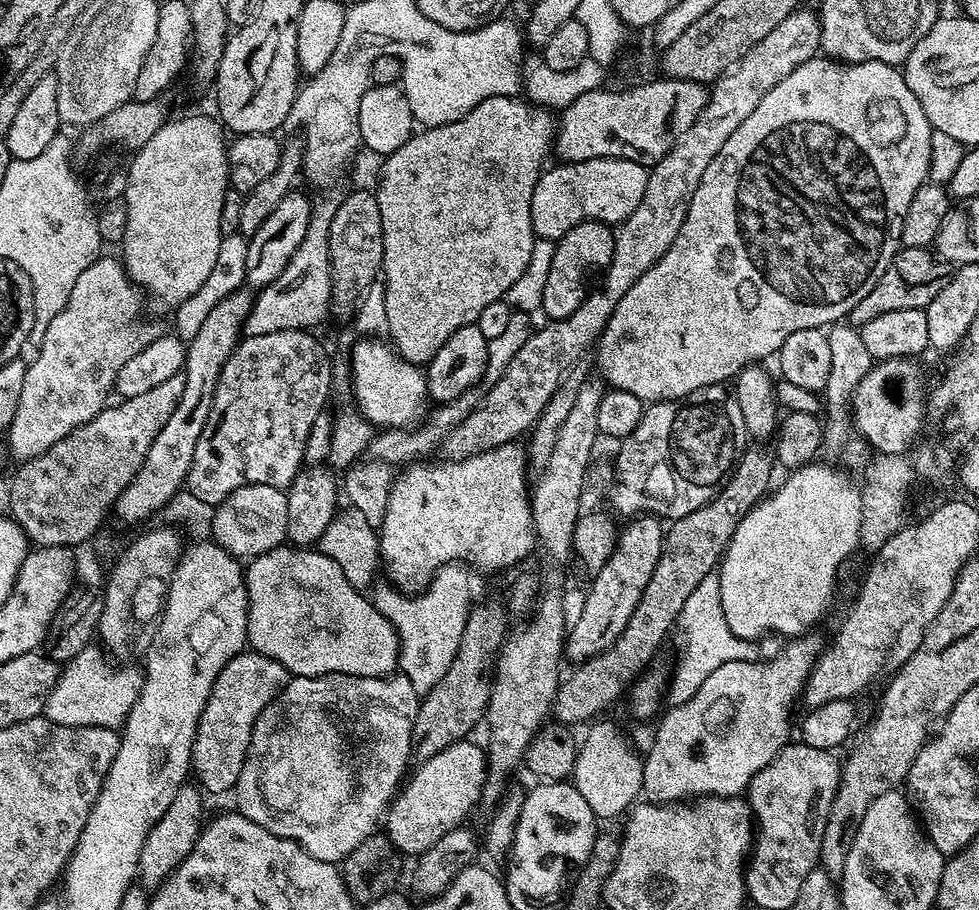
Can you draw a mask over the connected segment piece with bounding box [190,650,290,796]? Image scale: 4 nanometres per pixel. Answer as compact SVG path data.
M251 650L238 653L234 658L230 658L230 662L226 662L226 666L222 666L222 674L218 674L218 678L210 690L210 698L206 698L206 706L198 718L198 726L192 743L190 772L194 780L196 776L195 783L207 795L209 792L212 796L220 796L223 792L231 793L235 789L238 774L242 774L242 766L246 762L254 726L258 722L262 710L266 710L266 706L286 687L289 679L290 673L277 660Z

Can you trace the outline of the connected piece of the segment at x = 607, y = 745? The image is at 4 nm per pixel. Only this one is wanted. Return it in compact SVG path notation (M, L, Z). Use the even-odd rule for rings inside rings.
M603 720L595 721L586 731L587 734L581 739L576 751L575 770L572 775L572 783L578 790L582 798L585 799L586 804L590 806L591 812L594 813L597 819L604 820L604 818L614 818L621 814L621 816L639 799L641 792L643 791L644 784L644 764L641 753L637 753L635 748L628 742L623 732L612 722L602 722Z

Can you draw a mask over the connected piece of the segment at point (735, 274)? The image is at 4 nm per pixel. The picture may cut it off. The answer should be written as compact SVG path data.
M813 58L802 62L778 86L754 106L754 111L730 138L726 146L706 166L698 190L690 202L686 222L678 230L678 238L662 254L662 258L630 290L626 290L622 302L610 314L610 322L600 335L596 352L596 364L600 367L599 375L612 388L626 390L634 398L645 402L678 400L681 401L697 391L699 387L710 387L712 384L723 385L731 381L749 364L764 362L767 356L775 357L780 351L782 342L794 334L794 330L807 328L824 328L843 321L874 290L878 278L886 266L895 258L901 247L900 231L904 225L904 215L914 198L914 194L928 180L930 166L930 138L934 129L923 113L918 98L908 89L903 71L899 67L882 62L867 60L861 64L849 64L831 58Z

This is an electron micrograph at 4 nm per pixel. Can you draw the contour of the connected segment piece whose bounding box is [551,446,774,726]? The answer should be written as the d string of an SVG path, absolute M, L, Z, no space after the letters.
M749 447L712 500L680 520L671 521L658 566L654 566L654 574L650 574L650 582L646 582L646 590L642 590L642 598L634 614L630 614L626 630L622 630L614 646L594 658L577 663L573 667L576 669L561 679L551 710L551 715L559 723L577 726L595 721L601 715L599 712L606 711L620 695L623 697L633 681L647 669L644 667L655 658L668 631L677 627L680 611L686 606L686 598L698 590L698 582L702 582L702 578L717 571L720 558L738 522L769 491L774 456L769 449L767 452L764 448L767 447Z

